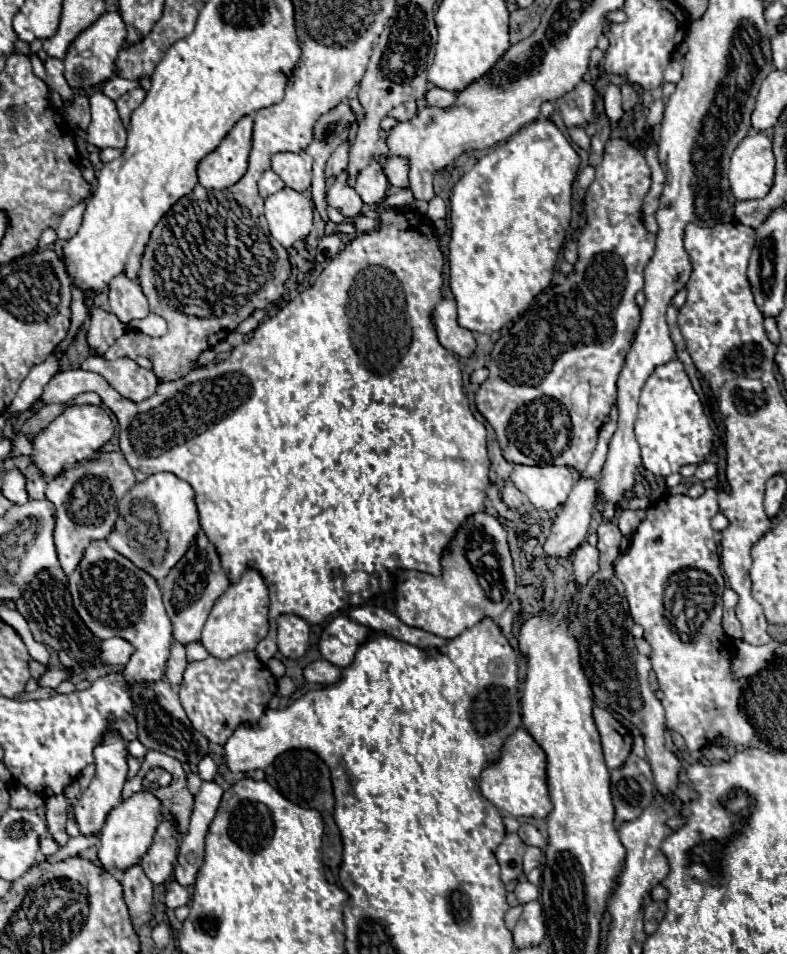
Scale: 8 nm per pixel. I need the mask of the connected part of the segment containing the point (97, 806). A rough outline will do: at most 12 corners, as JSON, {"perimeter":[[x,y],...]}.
{"perimeter":[[106,733],[96,775],[74,805],[82,835],[98,835],[122,803],[126,741]]}

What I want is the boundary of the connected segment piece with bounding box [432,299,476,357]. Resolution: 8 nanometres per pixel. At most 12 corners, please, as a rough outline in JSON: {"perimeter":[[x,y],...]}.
{"perimeter":[[442,299],[432,323],[444,349],[470,357],[474,335],[456,323],[456,301]]}

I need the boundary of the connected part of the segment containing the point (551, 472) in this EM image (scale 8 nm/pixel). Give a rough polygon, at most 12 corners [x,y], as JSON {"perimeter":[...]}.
{"perimeter":[[514,465],[510,481],[536,509],[566,503],[568,467]]}

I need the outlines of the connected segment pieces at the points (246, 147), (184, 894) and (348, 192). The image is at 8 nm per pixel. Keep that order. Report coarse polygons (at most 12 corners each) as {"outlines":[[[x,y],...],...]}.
{"outlines":[[[250,115],[200,161],[204,189],[244,177],[252,149]],[[176,879],[166,885],[166,907],[178,909],[190,901],[188,889]],[[340,173],[328,189],[328,205],[346,219],[364,209],[360,195]]]}

